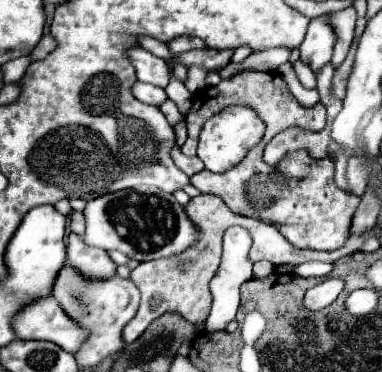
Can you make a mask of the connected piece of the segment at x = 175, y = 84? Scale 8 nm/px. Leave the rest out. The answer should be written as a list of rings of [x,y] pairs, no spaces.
[[[171,62],[168,63],[168,66],[171,72],[171,80],[169,86],[165,88],[165,92],[167,92],[167,96],[177,104],[179,112],[181,112],[181,114],[183,114],[183,118],[185,118],[185,114],[189,112],[193,105],[193,94],[189,92],[183,82],[175,78]]]

